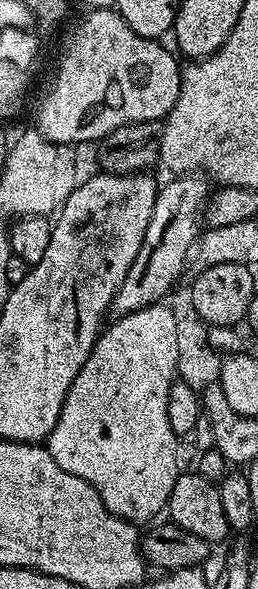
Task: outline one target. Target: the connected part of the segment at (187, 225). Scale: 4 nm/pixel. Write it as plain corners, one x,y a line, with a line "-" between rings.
196,174
177,175
164,189
161,187
157,191
154,214
150,214
150,226
146,226
138,258
134,258
134,266
130,266
118,294
112,299
110,312
113,317
134,314
134,310
159,304
165,299
164,295
175,286
184,268
186,272
190,253
206,220
209,195
209,181

